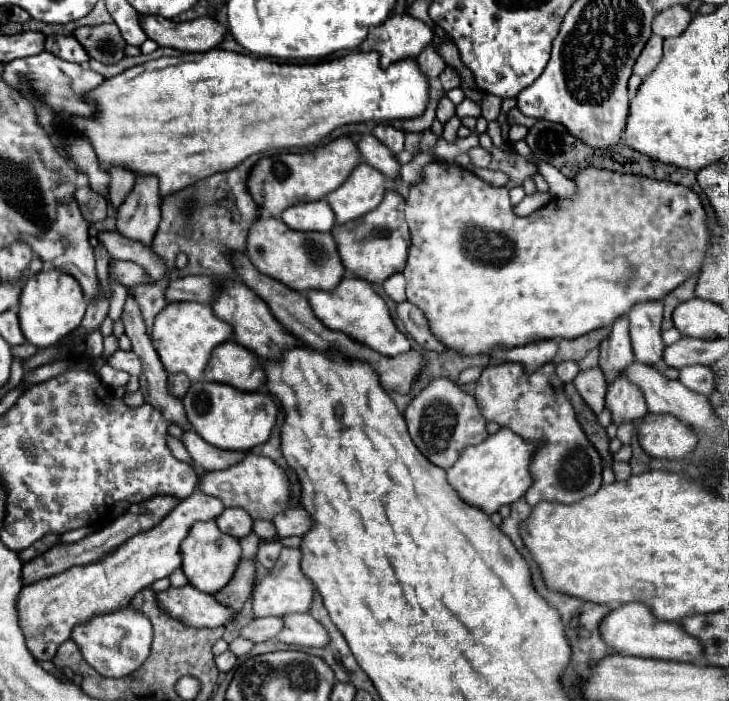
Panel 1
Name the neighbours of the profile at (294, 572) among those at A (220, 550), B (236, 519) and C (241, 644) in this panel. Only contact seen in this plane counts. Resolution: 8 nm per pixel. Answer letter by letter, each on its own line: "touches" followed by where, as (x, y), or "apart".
A: apart
B: apart
C: apart

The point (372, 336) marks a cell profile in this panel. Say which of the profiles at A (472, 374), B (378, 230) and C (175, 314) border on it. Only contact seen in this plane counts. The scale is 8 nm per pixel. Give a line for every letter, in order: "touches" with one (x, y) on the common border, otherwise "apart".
A: apart
B: touches (360, 278)
C: apart

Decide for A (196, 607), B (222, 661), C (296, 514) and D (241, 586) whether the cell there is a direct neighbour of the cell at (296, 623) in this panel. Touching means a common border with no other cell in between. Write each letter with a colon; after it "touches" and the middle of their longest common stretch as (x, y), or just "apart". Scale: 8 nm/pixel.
A: apart
B: apart
C: apart
D: apart

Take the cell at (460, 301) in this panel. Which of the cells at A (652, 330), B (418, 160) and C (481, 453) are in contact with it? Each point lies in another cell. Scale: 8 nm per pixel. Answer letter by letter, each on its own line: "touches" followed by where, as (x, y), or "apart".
A: touches (644, 303)
B: touches (424, 173)
C: apart

